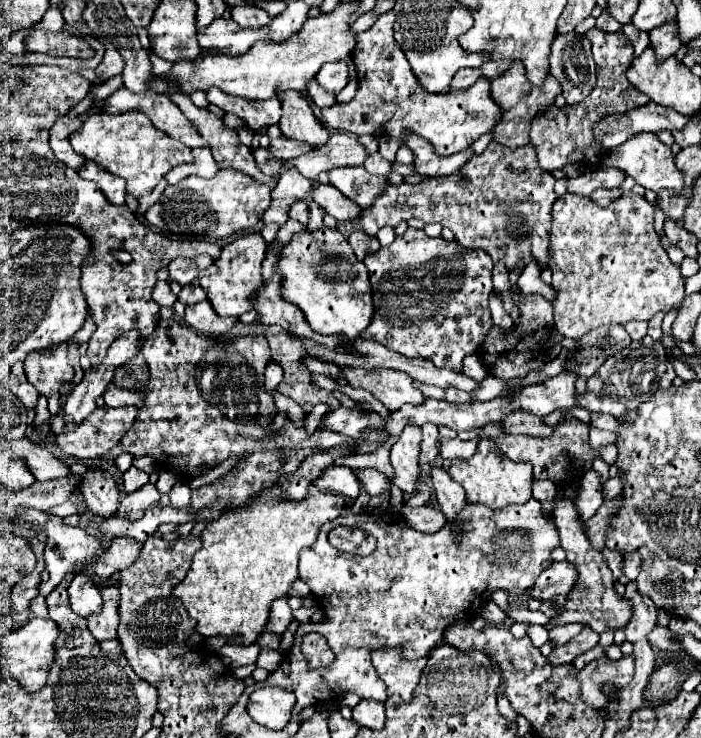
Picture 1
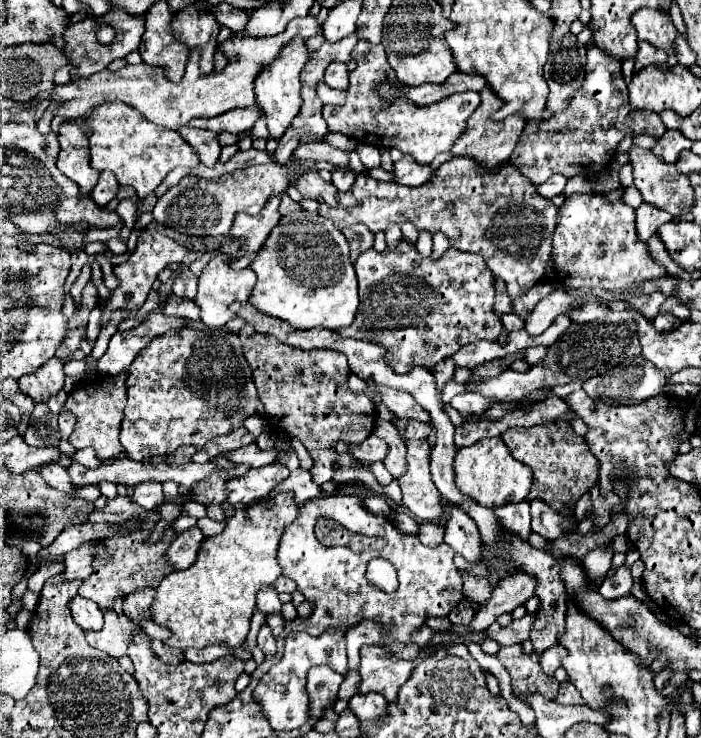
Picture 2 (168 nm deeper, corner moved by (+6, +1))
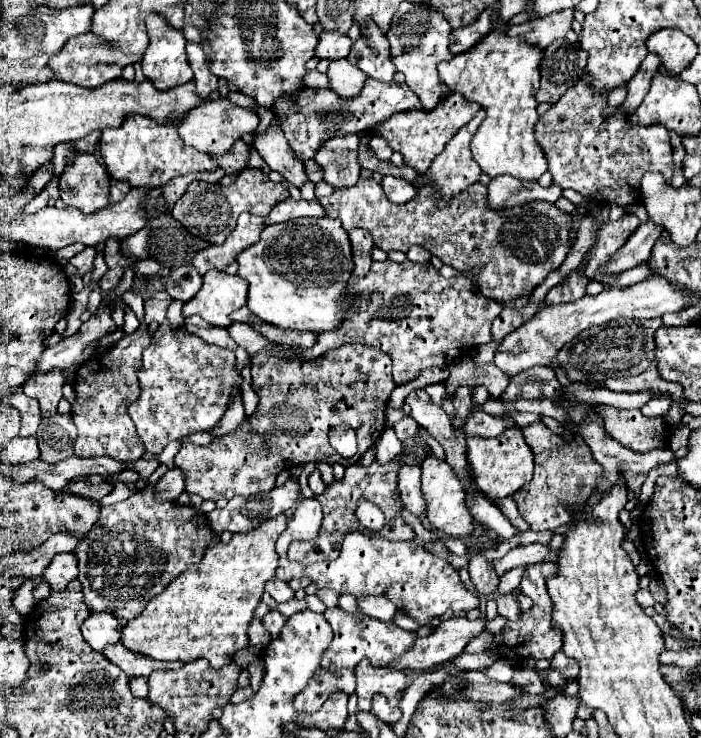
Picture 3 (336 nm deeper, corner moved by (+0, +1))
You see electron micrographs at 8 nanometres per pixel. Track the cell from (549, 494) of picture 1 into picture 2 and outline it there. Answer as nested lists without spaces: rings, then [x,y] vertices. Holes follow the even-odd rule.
[[[543,500],[531,502],[531,528],[543,538],[559,538],[575,522],[575,516],[559,516]]]

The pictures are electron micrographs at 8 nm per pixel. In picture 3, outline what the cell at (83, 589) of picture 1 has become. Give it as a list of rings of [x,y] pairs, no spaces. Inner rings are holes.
[[[91,612],[89,618],[83,622],[83,638],[89,642],[89,646],[97,652],[101,652],[107,644],[115,644],[119,640],[117,632],[119,620],[109,612]]]

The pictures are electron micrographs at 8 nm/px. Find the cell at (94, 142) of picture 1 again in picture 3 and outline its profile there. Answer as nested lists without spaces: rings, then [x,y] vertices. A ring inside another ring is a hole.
[[[131,114],[123,120],[119,128],[105,130],[99,140],[99,150],[109,176],[121,182],[127,180],[133,188],[157,188],[165,186],[175,176],[215,168],[215,162],[207,154],[197,152],[183,142],[171,121],[157,124],[155,120],[149,120],[149,116],[141,114]]]

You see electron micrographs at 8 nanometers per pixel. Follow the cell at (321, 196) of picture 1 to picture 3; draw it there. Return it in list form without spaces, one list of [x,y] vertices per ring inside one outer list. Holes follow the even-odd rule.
[[[269,126],[263,134],[255,134],[253,148],[261,154],[261,158],[267,162],[271,170],[277,170],[289,184],[301,188],[309,182],[305,162],[301,162],[295,152],[289,148],[287,138],[283,136],[281,128]]]

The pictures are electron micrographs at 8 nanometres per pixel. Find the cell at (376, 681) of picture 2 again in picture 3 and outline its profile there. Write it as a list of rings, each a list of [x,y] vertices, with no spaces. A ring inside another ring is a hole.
[[[361,660],[355,668],[357,674],[357,698],[359,710],[371,708],[373,694],[385,694],[391,706],[399,706],[405,688],[407,688],[407,674],[403,670],[393,668],[375,668],[369,660]]]

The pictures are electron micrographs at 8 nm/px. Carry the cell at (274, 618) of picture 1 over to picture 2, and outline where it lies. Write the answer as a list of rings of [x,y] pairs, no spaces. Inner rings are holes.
[[[265,584],[265,586],[257,592],[257,608],[261,608],[265,614],[271,614],[271,612],[279,612],[279,610],[281,610],[281,600],[279,600],[279,596],[277,596],[275,586]]]

